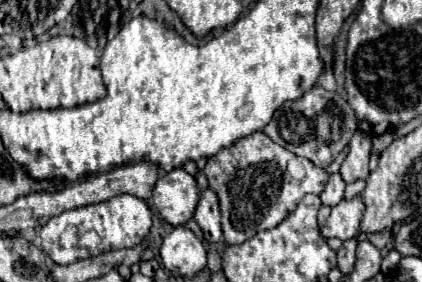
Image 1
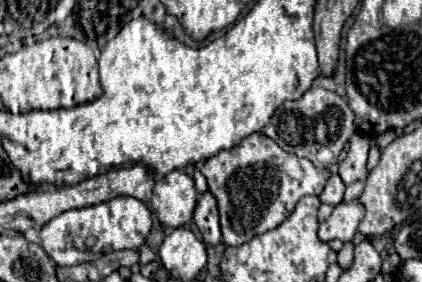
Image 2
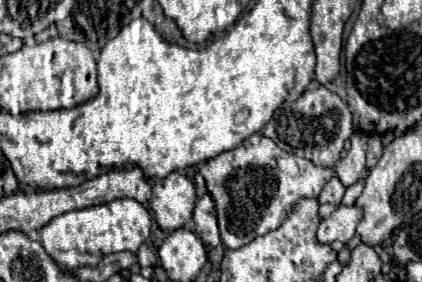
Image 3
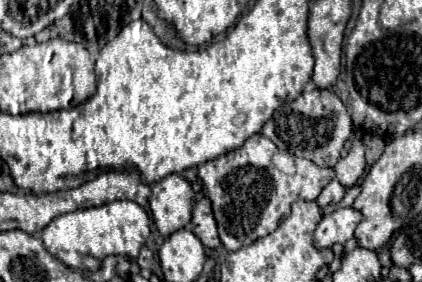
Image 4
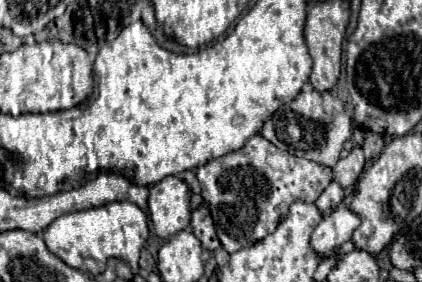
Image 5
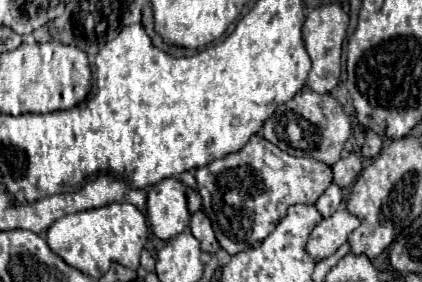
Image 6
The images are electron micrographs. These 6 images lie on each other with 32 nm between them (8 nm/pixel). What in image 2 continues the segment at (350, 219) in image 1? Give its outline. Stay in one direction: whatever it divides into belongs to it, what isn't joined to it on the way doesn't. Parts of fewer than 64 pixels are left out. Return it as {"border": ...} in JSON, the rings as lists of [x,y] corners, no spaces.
{"border":[[[358,200],[350,202],[350,204],[338,204],[330,218],[324,220],[320,224],[320,230],[318,230],[318,236],[322,242],[330,242],[330,240],[342,240],[342,242],[350,242],[356,234],[356,228],[358,228],[358,222],[362,220],[364,216],[364,208]]]}

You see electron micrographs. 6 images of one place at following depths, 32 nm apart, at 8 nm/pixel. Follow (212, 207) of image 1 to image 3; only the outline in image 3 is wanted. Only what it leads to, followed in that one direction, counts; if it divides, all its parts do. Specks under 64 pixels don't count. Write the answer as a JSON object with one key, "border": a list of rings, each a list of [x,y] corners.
{"border":[[[204,194],[196,206],[194,206],[194,232],[200,236],[200,240],[210,246],[216,248],[220,246],[220,232],[218,232],[218,222],[216,222],[216,212],[214,212],[214,202],[208,194]]]}

